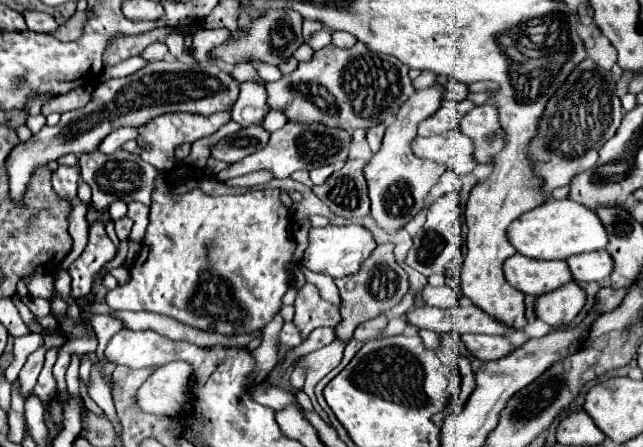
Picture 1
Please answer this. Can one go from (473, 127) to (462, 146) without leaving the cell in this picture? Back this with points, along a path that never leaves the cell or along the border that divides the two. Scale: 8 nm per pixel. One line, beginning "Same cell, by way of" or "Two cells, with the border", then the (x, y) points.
Two cells, with the border (460, 131), (462, 131), (464, 135), (470, 137), (470, 139), (474, 142), (474, 157), (479, 161), (479, 164)

